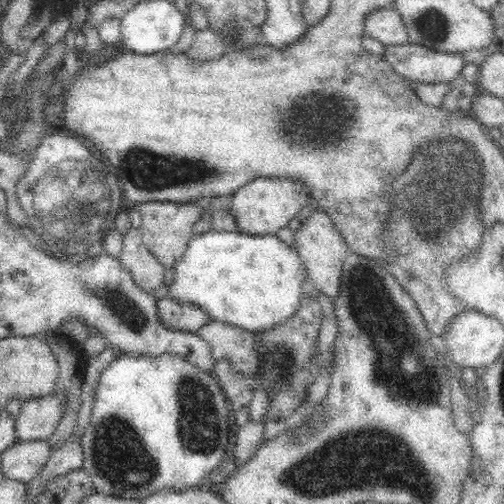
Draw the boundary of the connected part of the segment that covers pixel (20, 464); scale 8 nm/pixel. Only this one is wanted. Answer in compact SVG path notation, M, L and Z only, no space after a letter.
M46 440L20 442L1 454L3 473L12 480L28 483L49 462L53 448Z

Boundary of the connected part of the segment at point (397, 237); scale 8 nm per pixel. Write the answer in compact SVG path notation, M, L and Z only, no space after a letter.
M440 139L422 145L413 154L410 166L404 174L398 174L390 188L385 190L389 194L389 217L381 228L381 240L387 250L393 250L393 261L384 264L385 269L398 281L408 296L414 299L419 313L431 334L442 336L445 326L459 313L464 311L461 300L454 298L445 285L445 270L462 257L469 255L478 248L482 235L485 233L482 217L478 212L478 200L482 190L482 170L480 161L476 159L474 147L460 141L460 139Z

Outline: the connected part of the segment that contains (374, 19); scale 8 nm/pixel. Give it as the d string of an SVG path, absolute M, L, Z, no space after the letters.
M395 8L370 12L364 25L365 33L385 48L410 44L408 30Z

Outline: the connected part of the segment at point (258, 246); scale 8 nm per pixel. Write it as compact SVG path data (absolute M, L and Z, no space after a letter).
M208 232L190 239L174 271L173 286L168 296L192 303L206 311L212 320L251 333L270 330L284 324L300 310L302 285L307 279L306 269L296 249L273 234L252 235L244 232Z

